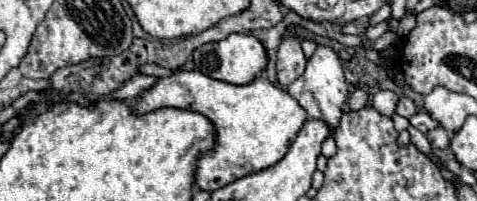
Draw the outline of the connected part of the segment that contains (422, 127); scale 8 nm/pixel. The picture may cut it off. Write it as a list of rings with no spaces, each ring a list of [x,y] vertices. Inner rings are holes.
[[[416,112],[412,118],[410,118],[410,124],[414,126],[414,128],[418,128],[420,132],[428,132],[428,130],[432,130],[432,128],[436,128],[438,124],[426,114],[426,112]]]

